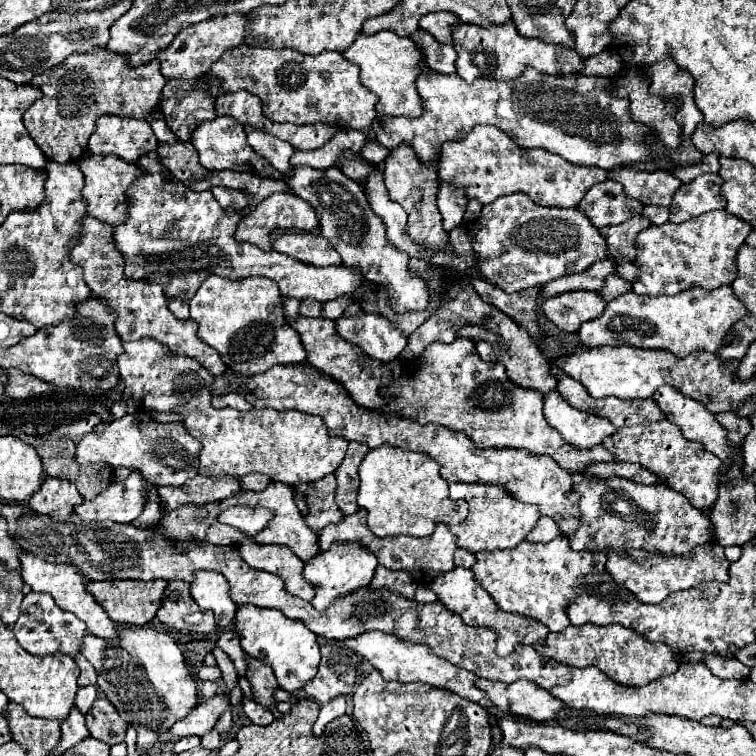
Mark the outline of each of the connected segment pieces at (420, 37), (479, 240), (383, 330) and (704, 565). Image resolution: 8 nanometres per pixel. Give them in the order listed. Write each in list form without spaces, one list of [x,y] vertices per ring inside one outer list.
[[[416,30],[414,34],[410,34],[410,40],[424,52],[424,58],[428,62],[428,66],[436,72],[442,72],[442,74],[454,74],[456,68],[456,50],[454,46],[446,46],[438,40],[432,40],[426,30]]]
[[[508,194],[498,198],[492,204],[486,204],[476,220],[468,224],[472,238],[472,250],[478,256],[480,274],[494,286],[506,292],[526,290],[538,284],[546,284],[566,274],[584,272],[598,260],[606,258],[606,242],[600,236],[600,230],[588,220],[588,216],[578,208],[544,208],[534,204],[526,194]]]
[[[376,314],[340,318],[336,330],[344,340],[358,344],[370,358],[380,362],[396,360],[408,344],[408,338],[400,330]]]
[[[718,542],[706,544],[706,548],[698,548],[694,556],[670,556],[670,560],[662,560],[662,556],[646,556],[646,564],[638,564],[632,556],[620,558],[614,556],[614,552],[610,552],[606,562],[606,570],[616,580],[616,584],[630,590],[644,604],[660,604],[672,592],[688,590],[708,580],[726,582],[728,566],[730,562],[726,560],[724,548]]]

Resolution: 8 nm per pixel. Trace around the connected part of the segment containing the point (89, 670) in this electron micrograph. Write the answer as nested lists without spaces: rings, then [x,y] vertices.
[[[76,654],[74,656],[78,668],[80,668],[80,676],[78,676],[78,684],[80,686],[88,686],[88,684],[96,684],[96,670],[94,666],[82,656],[82,654]]]

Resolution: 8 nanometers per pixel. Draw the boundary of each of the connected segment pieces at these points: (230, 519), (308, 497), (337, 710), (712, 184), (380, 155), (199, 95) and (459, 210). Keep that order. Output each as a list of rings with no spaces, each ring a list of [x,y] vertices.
[[[232,506],[218,516],[222,524],[230,524],[246,534],[256,534],[258,530],[266,528],[270,518],[272,512],[266,508],[240,508],[240,506]]]
[[[334,474],[324,476],[314,484],[300,484],[292,488],[294,488],[294,502],[314,534],[320,534],[324,526],[336,524],[344,518],[342,510],[334,500],[336,490]]]
[[[336,696],[334,700],[330,700],[328,704],[322,704],[320,706],[320,714],[318,714],[318,720],[314,722],[314,734],[322,734],[324,726],[328,722],[332,722],[334,718],[346,714],[346,700],[344,696]]]
[[[702,174],[688,184],[682,184],[670,204],[670,222],[684,222],[704,212],[726,208],[722,194],[722,178],[718,174]]]
[[[370,140],[370,142],[362,148],[362,156],[364,156],[368,162],[378,164],[378,166],[384,164],[384,160],[388,158],[388,154],[390,154],[390,150],[388,150],[388,148],[382,148],[382,144],[378,144],[376,140]]]
[[[202,78],[166,80],[160,96],[160,110],[168,128],[182,140],[190,140],[190,132],[202,120],[214,120],[214,96],[208,92]]]
[[[442,184],[440,192],[438,192],[438,208],[442,214],[442,224],[444,230],[452,230],[462,222],[462,216],[466,212],[466,198],[462,198],[462,192],[458,192],[458,188],[454,188],[452,184]]]

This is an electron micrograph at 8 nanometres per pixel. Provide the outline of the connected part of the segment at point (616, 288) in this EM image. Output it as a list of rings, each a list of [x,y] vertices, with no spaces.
[[[610,274],[610,276],[606,276],[606,284],[602,286],[600,294],[604,296],[606,302],[610,302],[610,300],[614,300],[616,296],[620,296],[620,294],[624,294],[624,292],[630,292],[630,290],[632,290],[632,284],[630,284],[628,280],[618,278],[616,274]]]

